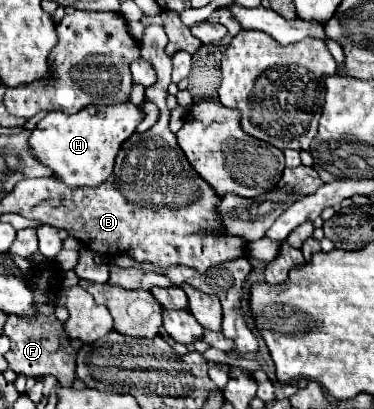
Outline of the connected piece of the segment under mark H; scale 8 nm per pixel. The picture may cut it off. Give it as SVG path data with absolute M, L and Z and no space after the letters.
M130 101L112 107L86 107L74 115L60 111L48 113L30 135L30 153L36 161L50 167L54 177L70 187L96 187L112 175L114 159L120 145L134 133L142 121L142 113Z

